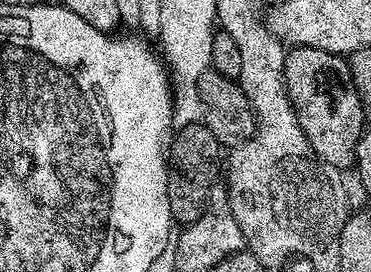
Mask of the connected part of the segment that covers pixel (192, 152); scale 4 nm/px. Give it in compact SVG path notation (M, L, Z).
M203 122L189 124L175 132L167 158L168 201L171 218L181 226L187 226L200 219L210 200L211 187L218 183L218 157L220 146L215 136Z

